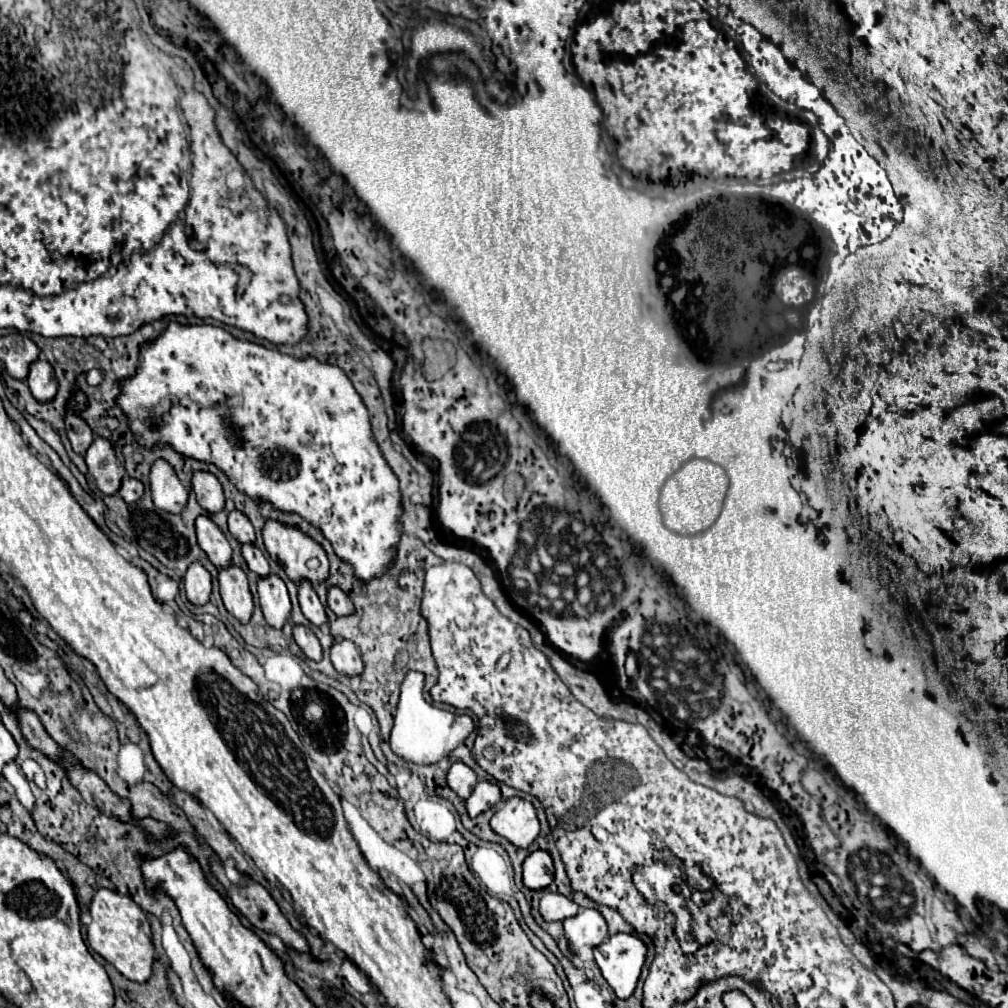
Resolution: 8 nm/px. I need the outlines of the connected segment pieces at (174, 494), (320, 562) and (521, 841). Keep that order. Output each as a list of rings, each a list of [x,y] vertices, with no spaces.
[[[156,459],[156,463],[152,463],[150,491],[156,507],[168,513],[180,513],[188,499],[188,491],[182,487],[174,467],[164,459]]]
[[[266,519],[262,537],[264,537],[264,545],[266,545],[266,551],[270,553],[270,557],[284,567],[286,575],[294,583],[298,583],[302,579],[308,579],[312,583],[320,583],[320,581],[324,581],[328,577],[328,557],[326,557],[326,551],[320,547],[320,543],[316,543],[310,535],[306,535],[298,527],[284,525],[284,523],[274,521],[274,519]]]
[[[506,799],[490,819],[492,829],[516,847],[528,847],[540,833],[536,809],[528,799]]]

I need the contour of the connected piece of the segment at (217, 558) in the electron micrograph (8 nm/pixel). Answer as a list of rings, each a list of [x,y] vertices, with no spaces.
[[[208,515],[196,517],[196,535],[198,535],[198,545],[206,551],[206,555],[210,557],[210,561],[216,567],[230,565],[232,547],[228,543],[228,539],[224,537],[222,529]]]

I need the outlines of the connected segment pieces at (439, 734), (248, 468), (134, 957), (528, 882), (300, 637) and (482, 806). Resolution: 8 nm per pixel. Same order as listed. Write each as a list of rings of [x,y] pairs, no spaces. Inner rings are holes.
[[[408,671],[400,685],[400,701],[394,717],[394,727],[390,733],[390,747],[402,759],[416,765],[438,763],[448,757],[452,749],[456,749],[474,729],[474,721],[464,713],[450,713],[430,705],[424,699],[426,677],[420,671]]]
[[[170,323],[156,341],[142,345],[138,373],[122,383],[118,405],[128,415],[132,433],[146,447],[160,441],[186,457],[214,463],[242,493],[266,499],[276,509],[294,511],[320,527],[336,555],[354,565],[360,581],[370,581],[392,565],[400,539],[398,479],[372,437],[370,417],[360,395],[336,365],[316,359],[298,361],[276,349],[238,341],[222,327]],[[136,411],[150,411],[150,417],[142,419]],[[304,487],[306,503],[296,501],[296,491],[304,491]]]
[[[98,889],[92,897],[90,917],[92,917],[92,923],[88,925],[90,947],[108,963],[112,963],[126,979],[144,983],[144,979],[152,975],[152,963],[156,961],[152,927],[146,913],[132,901],[132,897],[114,893],[110,889]]]
[[[532,851],[524,861],[524,885],[530,889],[544,889],[554,879],[554,863],[548,851]]]
[[[294,625],[292,633],[294,633],[294,641],[306,653],[306,657],[310,657],[314,661],[320,661],[322,647],[318,643],[318,637],[312,633],[312,629],[310,627],[304,627],[304,625]]]
[[[480,781],[476,785],[476,789],[472,791],[472,795],[466,799],[468,815],[474,819],[478,813],[484,813],[490,807],[494,807],[500,799],[502,799],[502,793],[500,793],[498,785],[490,783],[490,781]]]

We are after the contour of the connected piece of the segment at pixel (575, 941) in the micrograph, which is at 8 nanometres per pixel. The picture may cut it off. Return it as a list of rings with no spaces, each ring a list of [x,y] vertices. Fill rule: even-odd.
[[[580,909],[578,915],[564,919],[564,931],[574,953],[578,953],[582,945],[596,947],[608,937],[606,919],[598,909]]]

